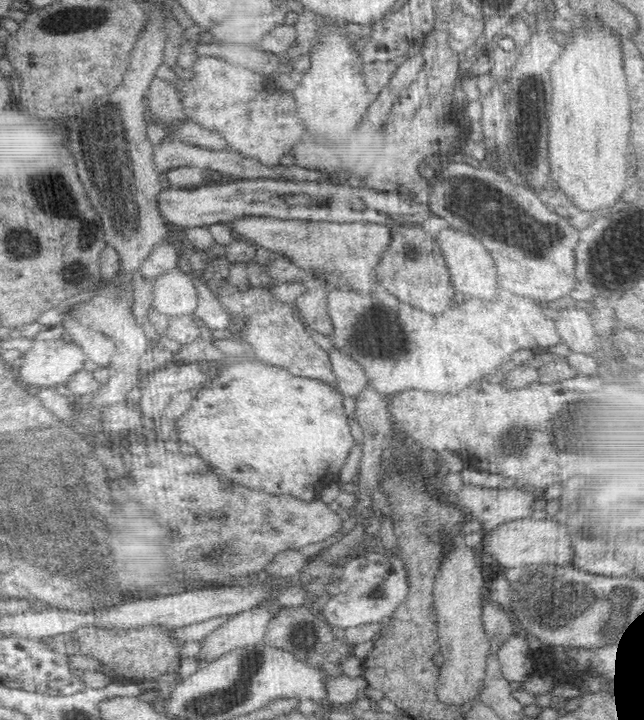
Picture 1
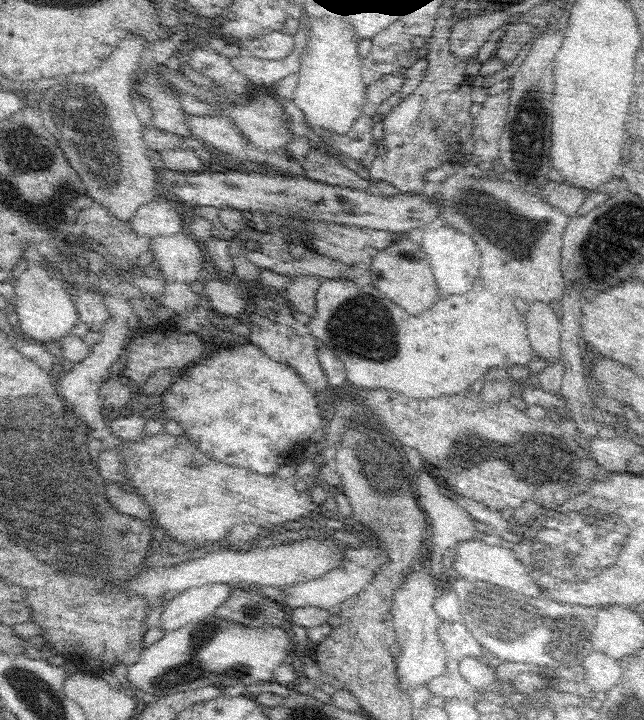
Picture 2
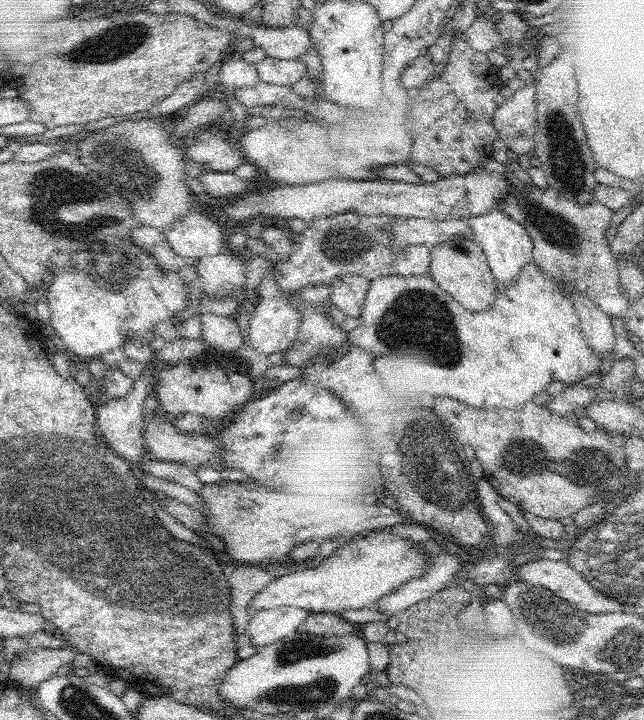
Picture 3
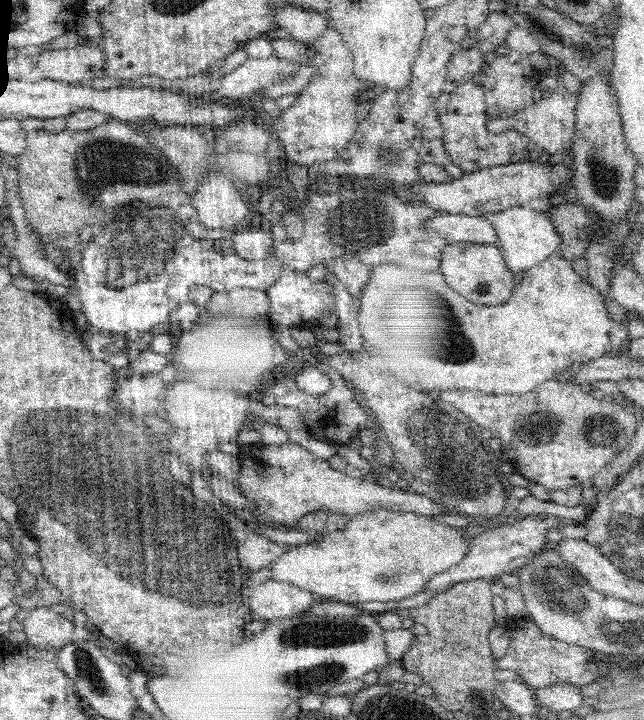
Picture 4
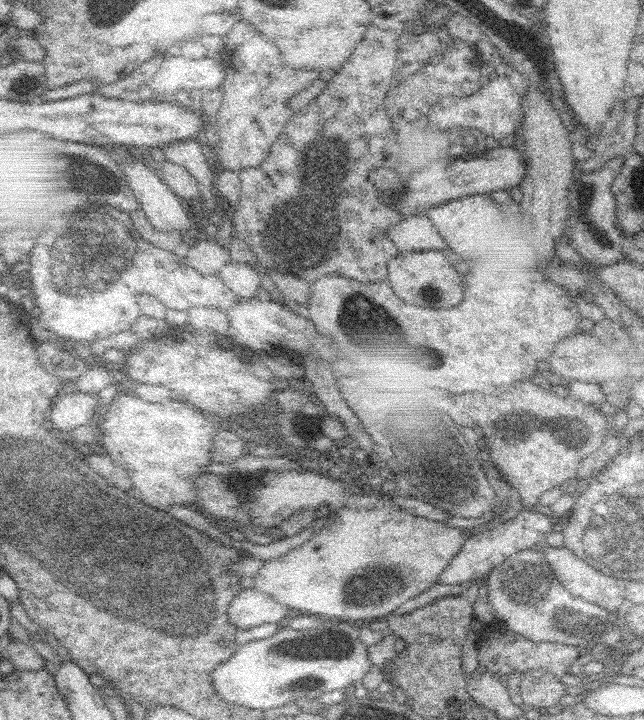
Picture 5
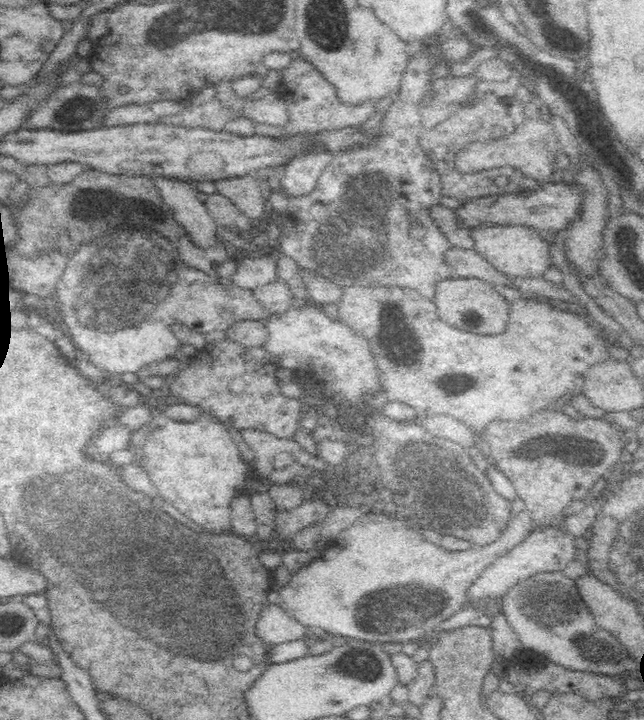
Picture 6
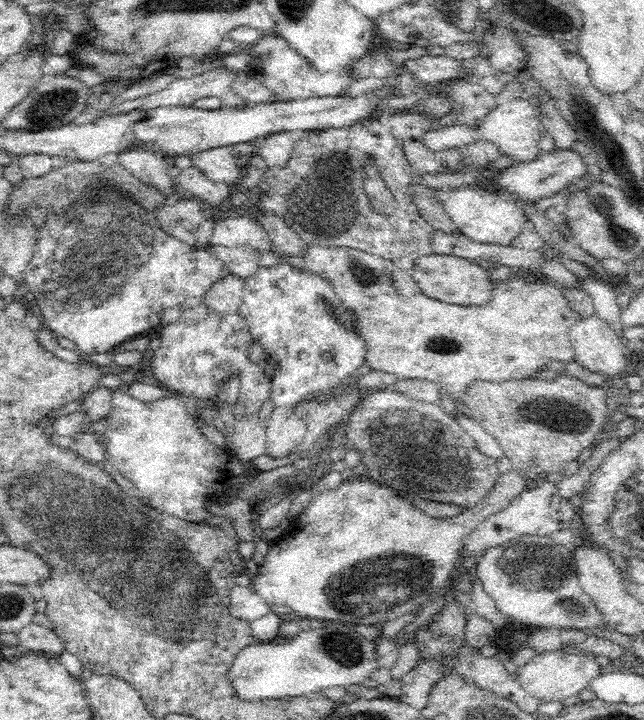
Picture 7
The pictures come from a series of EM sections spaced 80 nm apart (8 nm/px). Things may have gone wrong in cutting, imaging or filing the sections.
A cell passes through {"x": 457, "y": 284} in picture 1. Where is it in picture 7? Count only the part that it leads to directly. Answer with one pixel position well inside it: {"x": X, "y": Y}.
{"x": 482, "y": 214}

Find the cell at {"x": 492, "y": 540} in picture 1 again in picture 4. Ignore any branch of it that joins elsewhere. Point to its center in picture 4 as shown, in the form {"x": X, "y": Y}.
{"x": 602, "y": 574}

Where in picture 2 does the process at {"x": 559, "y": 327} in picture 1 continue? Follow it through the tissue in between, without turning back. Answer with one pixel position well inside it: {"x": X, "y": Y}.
{"x": 543, "y": 326}

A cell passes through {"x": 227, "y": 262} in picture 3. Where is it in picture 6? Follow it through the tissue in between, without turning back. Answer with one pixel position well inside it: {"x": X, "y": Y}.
{"x": 252, "y": 272}

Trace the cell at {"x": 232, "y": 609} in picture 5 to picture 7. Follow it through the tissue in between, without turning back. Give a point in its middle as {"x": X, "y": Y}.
{"x": 245, "y": 604}

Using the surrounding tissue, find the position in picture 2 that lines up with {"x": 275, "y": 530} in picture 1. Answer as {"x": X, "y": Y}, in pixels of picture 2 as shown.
{"x": 231, "y": 510}

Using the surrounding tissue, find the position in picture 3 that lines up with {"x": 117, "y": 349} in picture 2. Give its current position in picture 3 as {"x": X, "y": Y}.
{"x": 152, "y": 384}

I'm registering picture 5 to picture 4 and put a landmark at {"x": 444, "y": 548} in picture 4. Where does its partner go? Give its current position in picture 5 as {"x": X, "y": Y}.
{"x": 425, "y": 554}

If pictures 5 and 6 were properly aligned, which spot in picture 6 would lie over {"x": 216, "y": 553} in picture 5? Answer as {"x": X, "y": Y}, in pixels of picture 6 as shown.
{"x": 236, "y": 574}

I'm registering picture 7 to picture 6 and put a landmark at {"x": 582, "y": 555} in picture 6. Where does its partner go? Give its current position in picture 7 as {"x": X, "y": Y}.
{"x": 570, "y": 521}

